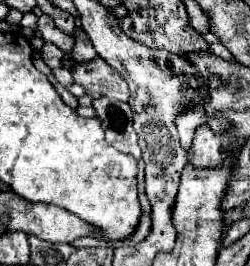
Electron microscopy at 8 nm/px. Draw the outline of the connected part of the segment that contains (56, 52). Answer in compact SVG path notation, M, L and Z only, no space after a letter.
M45 42L43 48L41 48L41 56L43 56L43 60L45 60L45 64L47 64L49 68L59 68L59 66L61 66L61 56L63 56L63 52L61 52L55 44Z

